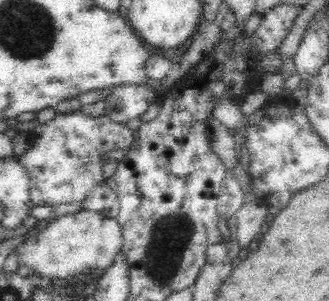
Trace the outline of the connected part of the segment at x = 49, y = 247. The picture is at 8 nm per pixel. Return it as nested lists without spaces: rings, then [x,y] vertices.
[[[80,210],[74,214],[48,218],[41,224],[38,234],[22,242],[17,252],[20,262],[26,264],[31,272],[38,272],[53,282],[61,283],[67,276],[87,273],[90,269],[100,269],[102,274],[122,249],[121,232],[120,223],[115,218],[104,218],[97,212]]]

